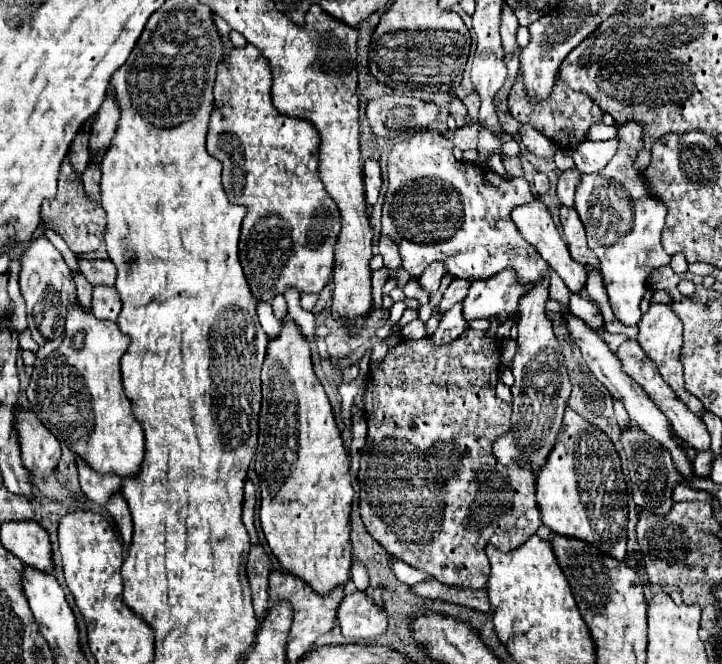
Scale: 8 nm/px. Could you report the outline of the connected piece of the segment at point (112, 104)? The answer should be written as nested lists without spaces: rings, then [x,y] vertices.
[[[109,91],[101,109],[95,113],[95,123],[91,127],[91,151],[93,151],[91,161],[95,161],[95,155],[101,155],[109,149],[117,121],[119,121],[119,105],[115,101],[115,93]]]

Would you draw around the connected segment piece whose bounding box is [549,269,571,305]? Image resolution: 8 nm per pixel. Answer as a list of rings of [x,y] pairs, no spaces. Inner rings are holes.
[[[549,269],[549,281],[551,281],[551,285],[549,285],[549,297],[561,301],[563,305],[567,305],[571,293],[569,293],[567,285],[563,285],[563,281],[561,281],[561,279],[557,277],[557,273],[551,271],[551,269]]]

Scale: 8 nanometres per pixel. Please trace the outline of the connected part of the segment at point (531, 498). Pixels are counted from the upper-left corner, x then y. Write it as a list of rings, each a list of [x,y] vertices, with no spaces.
[[[491,319],[491,327],[487,331],[473,331],[467,329],[459,339],[447,343],[447,345],[435,345],[435,341],[421,339],[401,339],[397,347],[393,347],[387,357],[371,365],[367,383],[365,383],[365,419],[367,419],[367,443],[361,453],[361,469],[359,469],[359,509],[361,519],[371,533],[375,541],[379,541],[387,553],[395,555],[397,559],[403,559],[415,569],[421,569],[429,573],[433,579],[445,583],[445,585],[459,585],[459,587],[471,587],[471,589],[483,589],[489,579],[489,559],[485,555],[487,545],[495,545],[501,551],[509,553],[521,547],[531,535],[535,535],[539,521],[539,509],[535,505],[535,475],[531,471],[531,465],[499,465],[495,461],[495,455],[491,453],[493,443],[503,433],[509,433],[511,429],[511,407],[495,397],[495,385],[499,381],[499,365],[501,365],[501,341],[497,339],[497,327],[499,321]]]

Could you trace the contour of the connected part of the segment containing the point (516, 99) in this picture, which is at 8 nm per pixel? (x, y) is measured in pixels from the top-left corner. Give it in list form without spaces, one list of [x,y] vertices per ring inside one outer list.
[[[519,79],[515,81],[515,85],[509,93],[509,111],[517,121],[535,127],[539,133],[543,133],[547,139],[559,143],[559,147],[567,149],[567,151],[573,151],[581,141],[585,141],[589,127],[593,123],[601,121],[601,113],[603,113],[587,95],[571,91],[561,81],[555,83],[551,95],[543,103],[529,103],[525,99],[525,91],[523,91],[523,85],[519,83]]]

